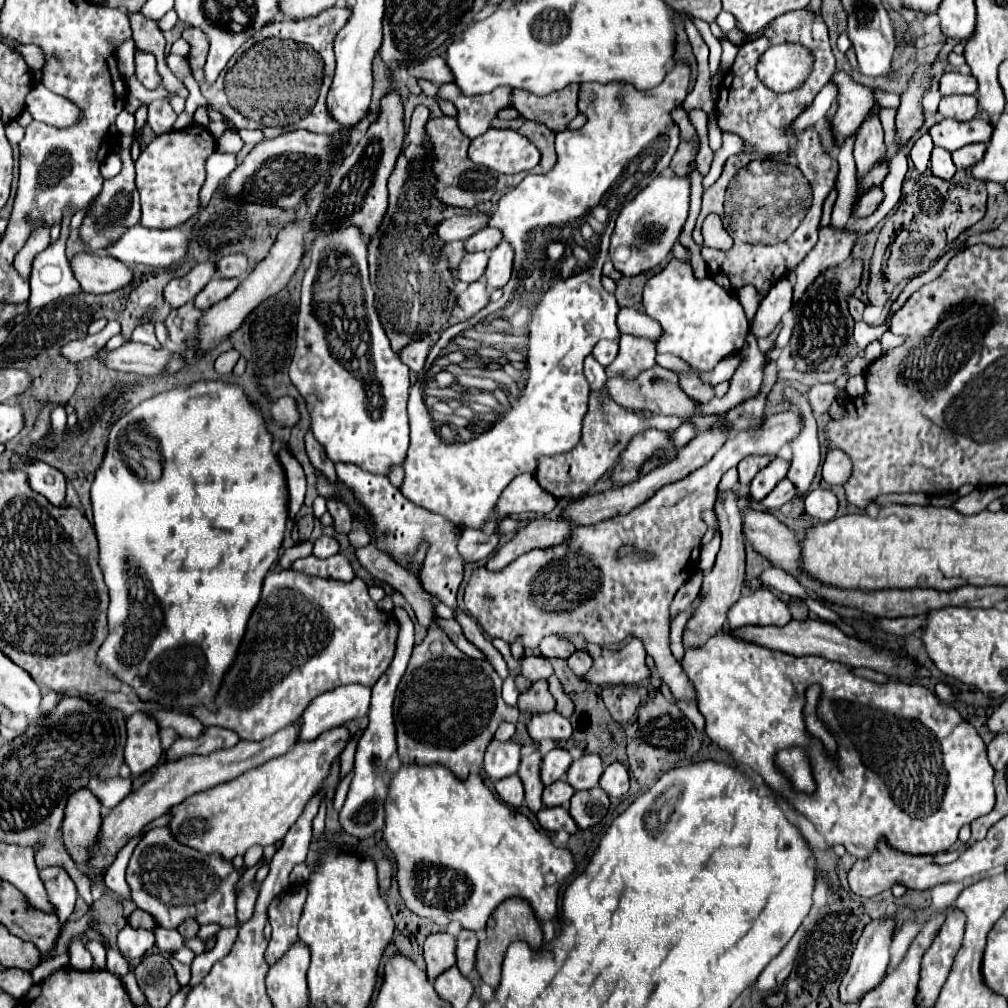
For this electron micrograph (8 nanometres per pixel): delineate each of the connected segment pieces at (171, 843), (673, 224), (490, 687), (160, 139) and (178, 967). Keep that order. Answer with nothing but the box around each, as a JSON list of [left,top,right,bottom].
[[127,826,245,930],[611,174,689,276],[395,622,519,780],[137,126,215,228],[169,956,191,986]]

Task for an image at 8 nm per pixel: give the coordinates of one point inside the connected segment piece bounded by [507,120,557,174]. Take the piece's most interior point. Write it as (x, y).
(541, 135)

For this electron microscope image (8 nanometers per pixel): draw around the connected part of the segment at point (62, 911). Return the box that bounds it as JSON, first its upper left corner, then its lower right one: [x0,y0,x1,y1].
[41,866,77,922]

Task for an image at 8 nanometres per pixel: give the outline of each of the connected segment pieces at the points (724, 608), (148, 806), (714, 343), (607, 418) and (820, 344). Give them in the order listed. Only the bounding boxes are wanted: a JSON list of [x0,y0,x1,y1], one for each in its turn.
[[683,492,745,648],[87,722,297,884],[643,258,749,372],[535,392,683,500],[789,258,863,372]]

